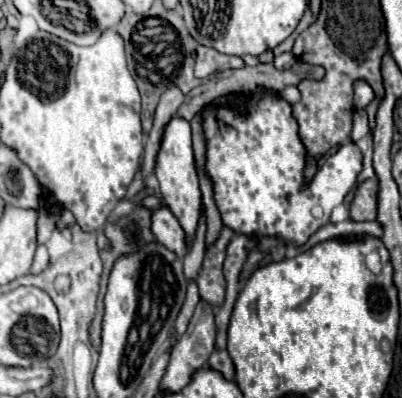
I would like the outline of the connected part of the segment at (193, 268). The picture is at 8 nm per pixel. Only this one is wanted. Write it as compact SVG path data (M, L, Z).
M202 210L202 220L198 224L198 230L196 230L196 238L194 238L194 244L190 248L190 252L186 254L184 258L184 274L188 280L194 280L198 276L198 270L202 266L202 258L204 258L204 232L206 232L206 222L204 222L204 210Z

